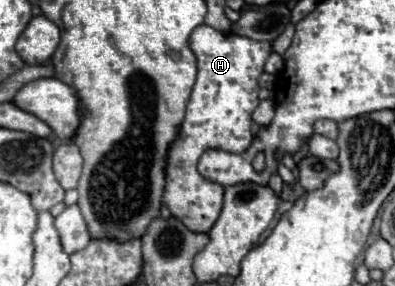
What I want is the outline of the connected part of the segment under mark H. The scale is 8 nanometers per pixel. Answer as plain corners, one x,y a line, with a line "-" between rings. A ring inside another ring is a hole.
199,25
191,33
189,47
197,57
197,81
187,103
181,133
169,149
163,203
189,231
209,233
221,213
223,187
205,181
197,173
197,161
207,147
243,153
251,145
251,113
259,105
259,85
255,93
255,81
263,73
263,65
273,49
271,43
257,43
241,35
221,33
209,25

